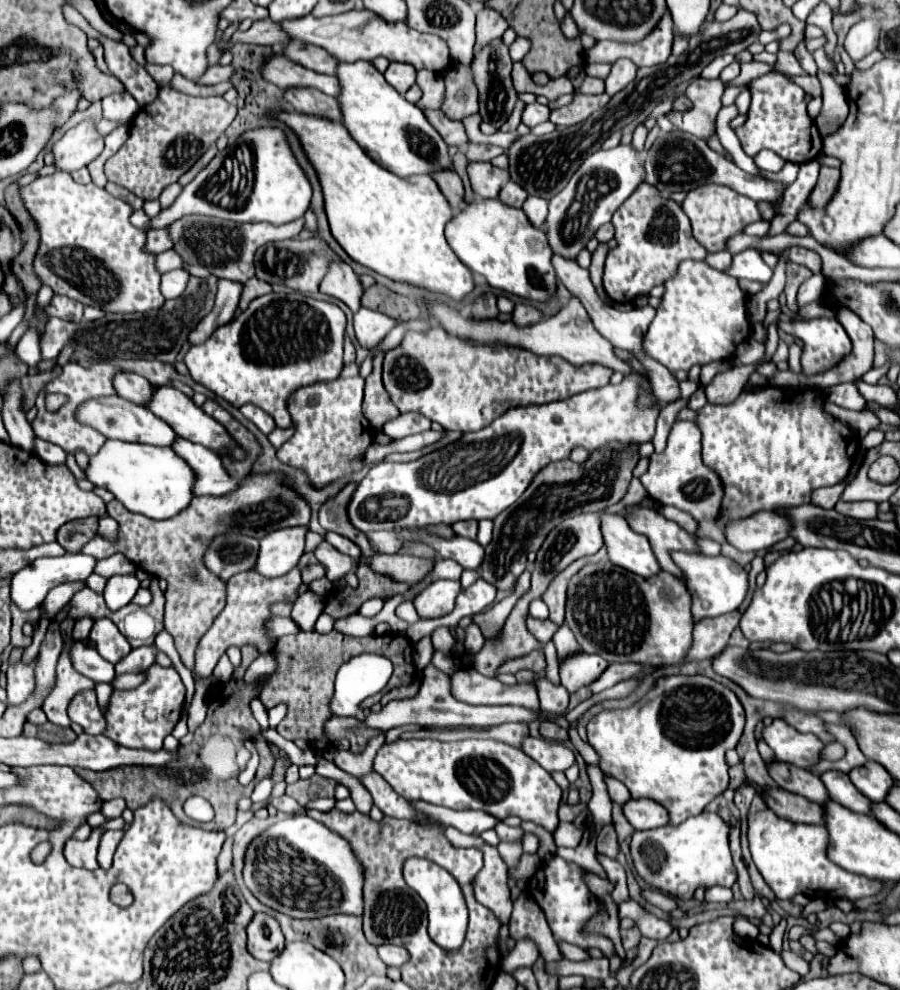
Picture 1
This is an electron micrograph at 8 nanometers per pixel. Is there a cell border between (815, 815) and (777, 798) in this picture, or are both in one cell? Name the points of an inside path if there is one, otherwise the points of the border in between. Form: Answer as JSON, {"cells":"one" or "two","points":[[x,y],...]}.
{"cells":"one","points":[[796,811]]}

